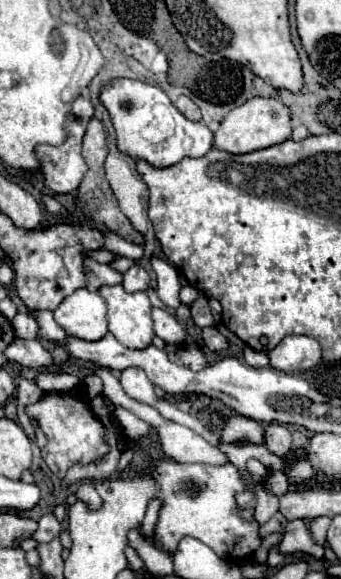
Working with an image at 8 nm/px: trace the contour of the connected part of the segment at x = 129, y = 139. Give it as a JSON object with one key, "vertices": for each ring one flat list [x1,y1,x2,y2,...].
{"vertices":[[117,79,109,87,105,87,105,91,101,93,101,103,111,113,111,119,117,131,117,147,123,153,131,155,133,159,145,159,147,163,155,167,169,167,181,161,185,155,203,157,213,147,213,131,207,125,193,123,183,113,179,113,177,107,169,101,169,97,157,85,149,85,149,83,133,81,133,79]]}

